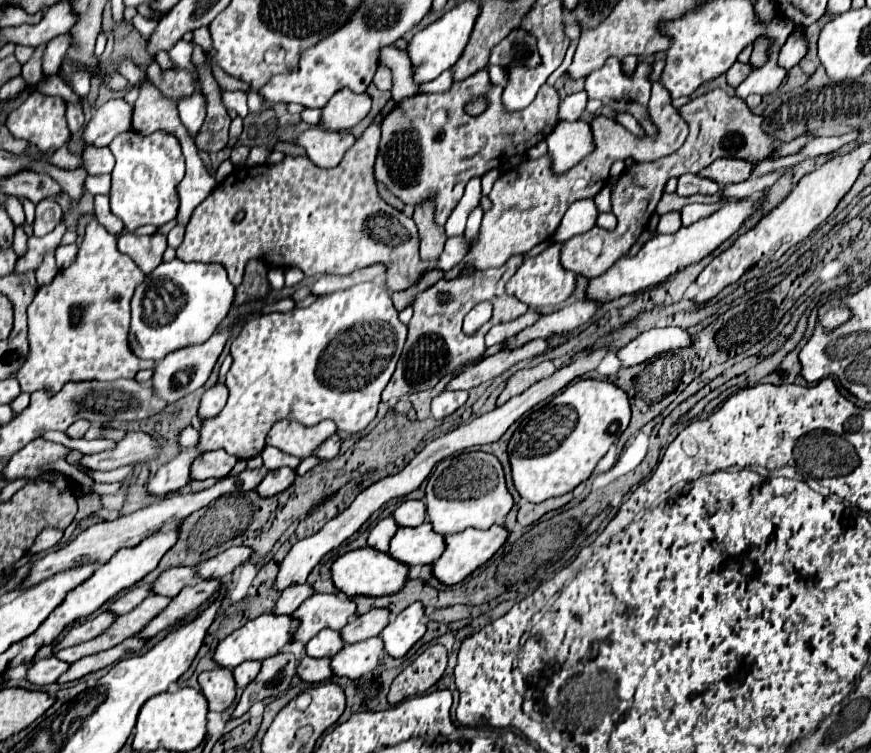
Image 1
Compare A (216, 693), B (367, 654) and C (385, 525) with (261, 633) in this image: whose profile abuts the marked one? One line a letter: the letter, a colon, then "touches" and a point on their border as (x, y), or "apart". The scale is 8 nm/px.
A: touches (226, 667)
B: apart
C: apart

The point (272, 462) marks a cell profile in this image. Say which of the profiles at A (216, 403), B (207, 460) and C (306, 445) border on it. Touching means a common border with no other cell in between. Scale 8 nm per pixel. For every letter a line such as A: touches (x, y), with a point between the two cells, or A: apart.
A: apart
B: apart
C: touches (284, 451)

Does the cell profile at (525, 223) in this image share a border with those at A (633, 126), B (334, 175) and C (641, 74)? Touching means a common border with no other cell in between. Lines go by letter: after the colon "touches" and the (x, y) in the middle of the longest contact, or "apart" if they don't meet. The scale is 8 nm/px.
A: touches (628, 129)
B: touches (461, 260)
C: touches (649, 114)

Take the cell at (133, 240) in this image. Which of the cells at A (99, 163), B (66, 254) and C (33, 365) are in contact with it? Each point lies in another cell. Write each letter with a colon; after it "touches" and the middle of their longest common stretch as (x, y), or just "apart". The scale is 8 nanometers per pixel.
A: apart
B: apart
C: touches (130, 257)

